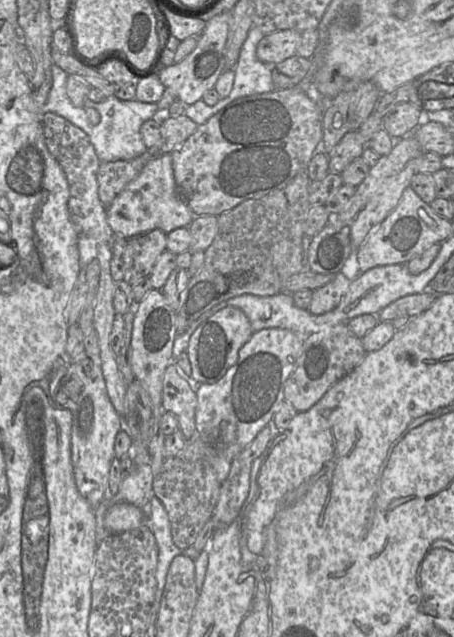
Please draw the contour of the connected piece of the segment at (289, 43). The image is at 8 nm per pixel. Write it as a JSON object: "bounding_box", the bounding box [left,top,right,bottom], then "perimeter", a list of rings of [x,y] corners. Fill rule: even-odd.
{"bounding_box":[257,30,301,65],"perimeter":[[[283,30],[265,35],[257,46],[257,58],[267,65],[277,65],[297,55],[301,32]]]}

